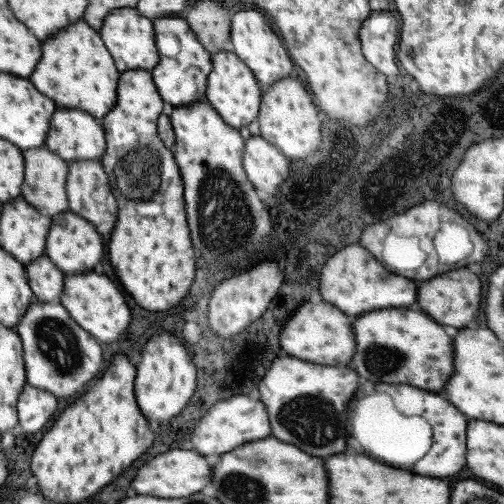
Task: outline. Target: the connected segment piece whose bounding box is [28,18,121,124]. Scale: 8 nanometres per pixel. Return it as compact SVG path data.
M83 18L77 19L77 22L47 38L41 44L41 50L41 58L28 76L33 86L50 98L55 106L84 110L94 116L95 122L101 124L103 116L116 101L116 84L121 72L116 69L98 31Z

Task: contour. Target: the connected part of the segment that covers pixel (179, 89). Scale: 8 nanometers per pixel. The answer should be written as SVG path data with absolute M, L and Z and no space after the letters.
M181 17L153 18L152 29L159 60L150 70L150 75L162 101L168 108L205 101L204 92L211 70L211 54L199 42L186 20Z

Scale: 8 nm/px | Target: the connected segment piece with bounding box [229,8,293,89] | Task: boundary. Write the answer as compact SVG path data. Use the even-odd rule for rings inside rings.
M244 8L231 16L229 49L251 69L261 89L280 78L293 75L293 64L287 58L281 40L273 34L269 24L265 24L263 14L261 11L257 12L257 9Z

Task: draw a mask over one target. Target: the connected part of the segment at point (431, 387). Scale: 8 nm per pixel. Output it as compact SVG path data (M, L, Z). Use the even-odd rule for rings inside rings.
M407 308L377 310L355 318L355 354L351 356L353 370L369 382L411 384L429 392L439 393L452 373L451 344L449 336L439 324L425 314Z

